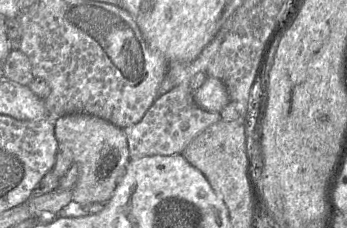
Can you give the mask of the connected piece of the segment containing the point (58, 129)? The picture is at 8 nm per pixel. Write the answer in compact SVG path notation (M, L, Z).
M85 113L66 114L53 118L53 121L58 149L69 151L73 163L78 166L79 170L77 182L72 189L73 202L80 206L91 203L106 203L111 198L130 161L128 142L124 130L107 120Z

